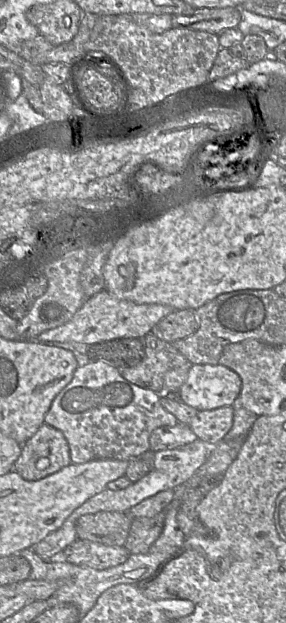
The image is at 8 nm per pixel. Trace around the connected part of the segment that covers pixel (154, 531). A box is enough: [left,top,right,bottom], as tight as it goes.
[124,511,164,554]

